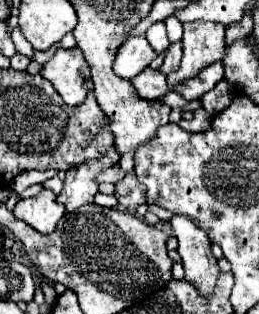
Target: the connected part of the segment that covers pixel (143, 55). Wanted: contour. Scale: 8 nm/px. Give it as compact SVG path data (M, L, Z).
M135 36L129 38L117 52L115 60L113 60L113 70L117 76L131 80L135 78L139 72L143 72L151 60L157 56L157 52L149 46L145 36Z

